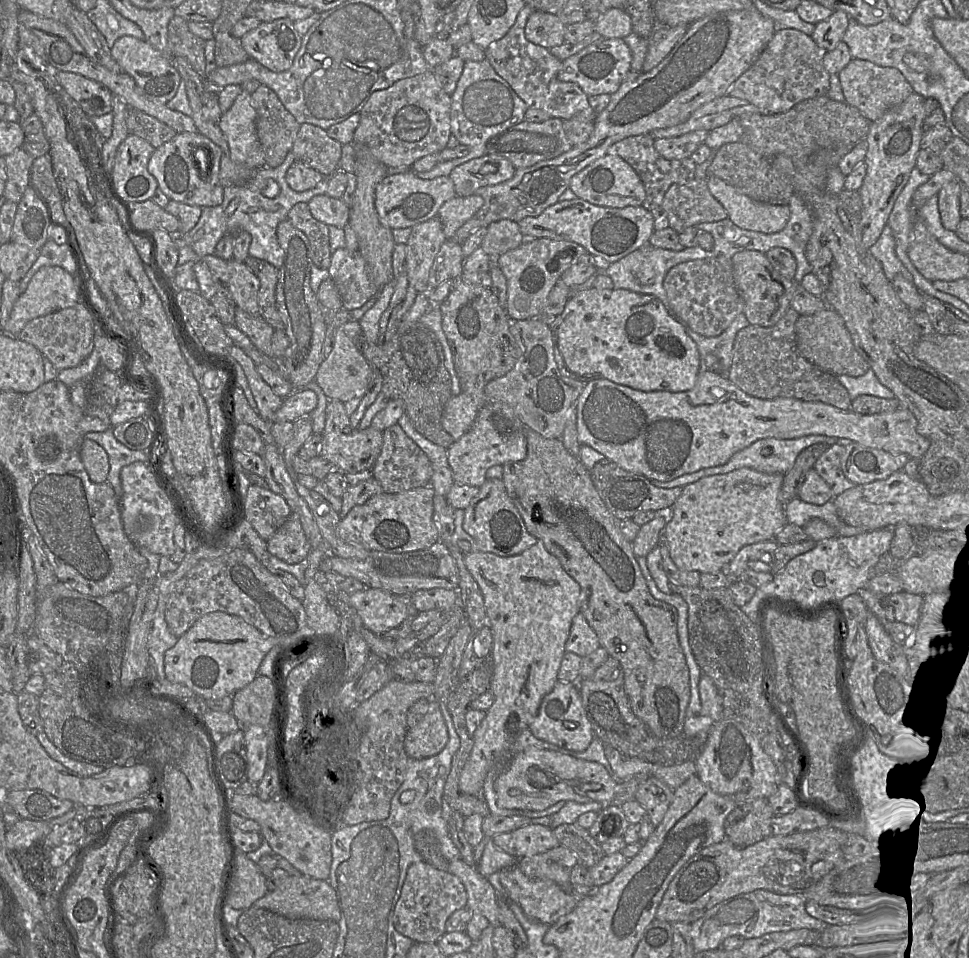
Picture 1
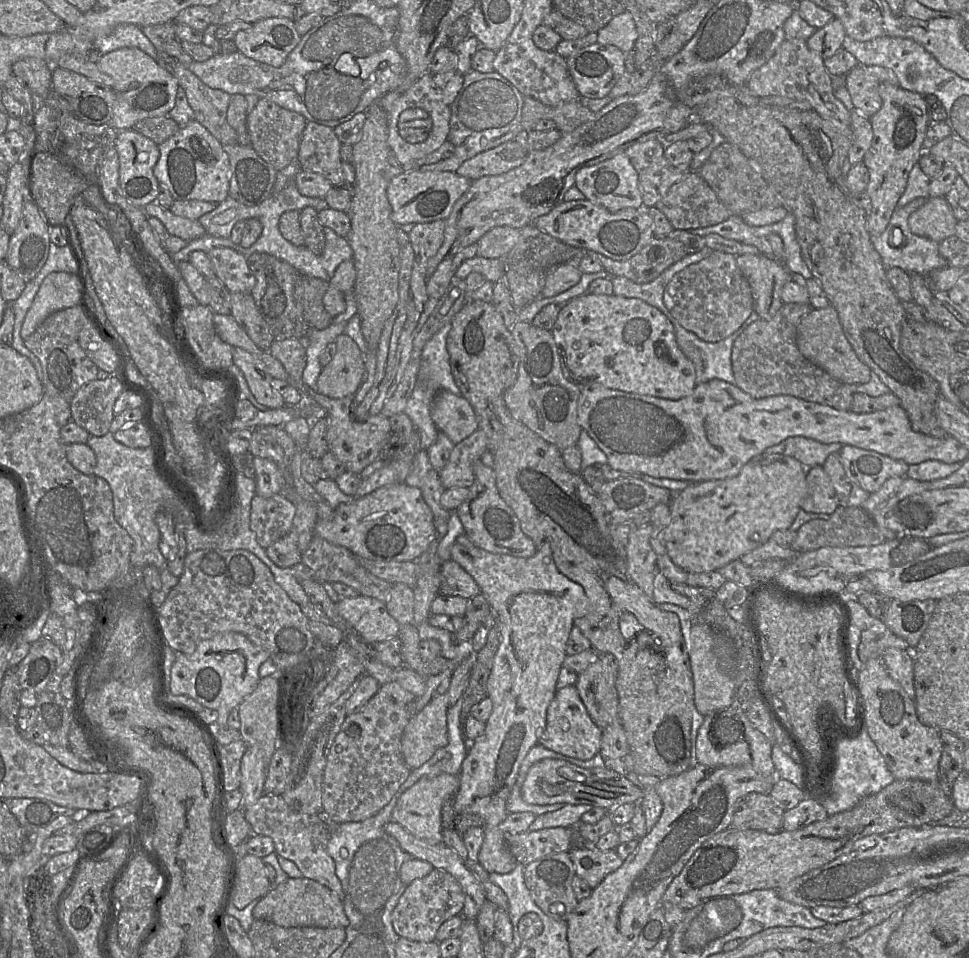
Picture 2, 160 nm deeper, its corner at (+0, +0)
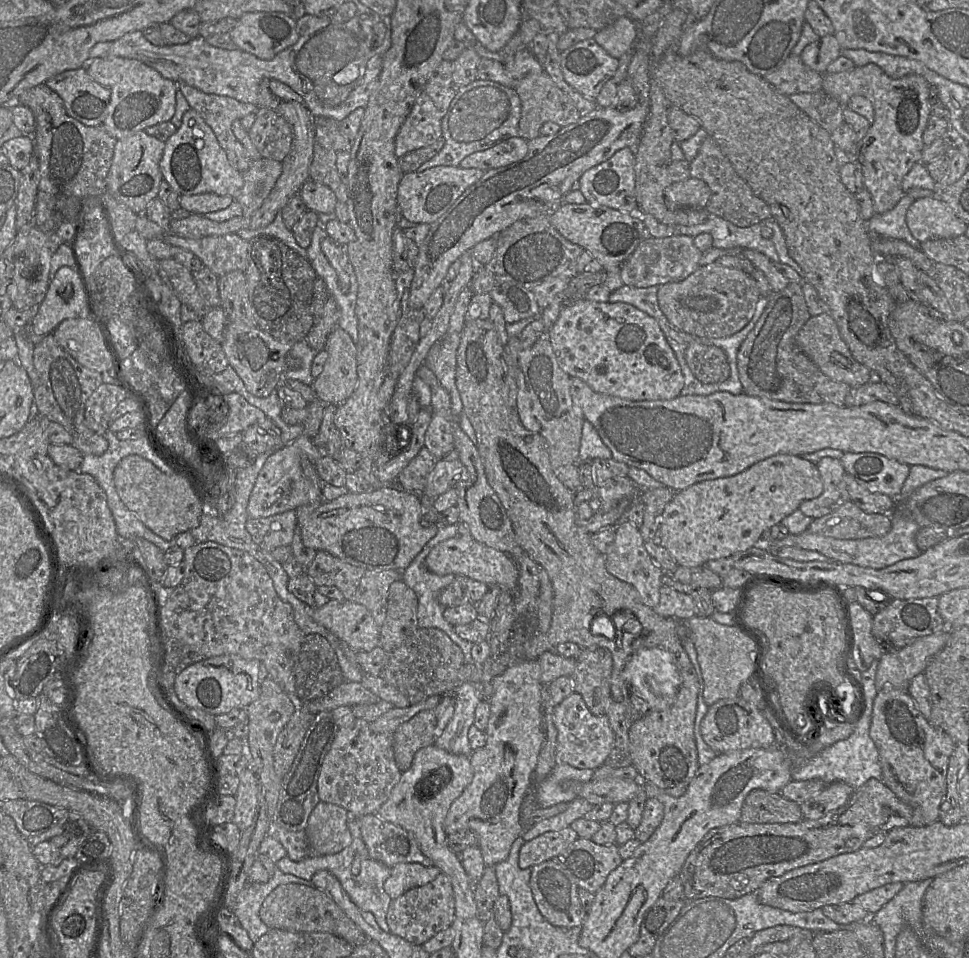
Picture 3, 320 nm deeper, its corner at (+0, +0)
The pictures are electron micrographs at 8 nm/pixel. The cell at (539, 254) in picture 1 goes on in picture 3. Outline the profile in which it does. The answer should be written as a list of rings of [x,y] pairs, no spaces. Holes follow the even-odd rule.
[[[676,232],[664,238],[646,236],[622,264],[620,276],[625,285],[636,288],[647,288],[679,282],[687,278],[700,267],[702,252],[695,247],[693,238]]]

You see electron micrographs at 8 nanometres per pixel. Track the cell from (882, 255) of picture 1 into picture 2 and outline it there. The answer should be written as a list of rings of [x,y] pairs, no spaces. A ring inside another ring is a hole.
[[[918,197],[903,207],[896,207],[885,230],[880,235],[871,236],[871,243],[880,255],[882,264],[886,270],[898,267],[909,274],[917,273],[928,278],[929,273],[932,270],[939,269],[947,265],[947,261],[939,254],[939,243],[913,234],[908,226],[908,218],[910,214],[921,207],[926,200],[927,198]],[[894,227],[900,228],[902,232],[902,243],[898,247],[890,246],[888,243],[889,235]]]

